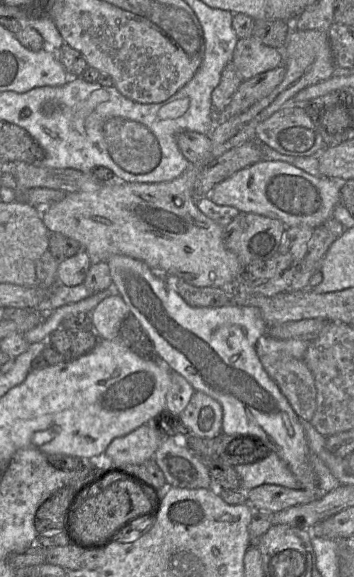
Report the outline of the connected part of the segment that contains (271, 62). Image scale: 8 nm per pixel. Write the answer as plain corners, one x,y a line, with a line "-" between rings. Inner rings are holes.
255,35
238,38
232,63
242,80
248,80
283,64
283,52
263,44

